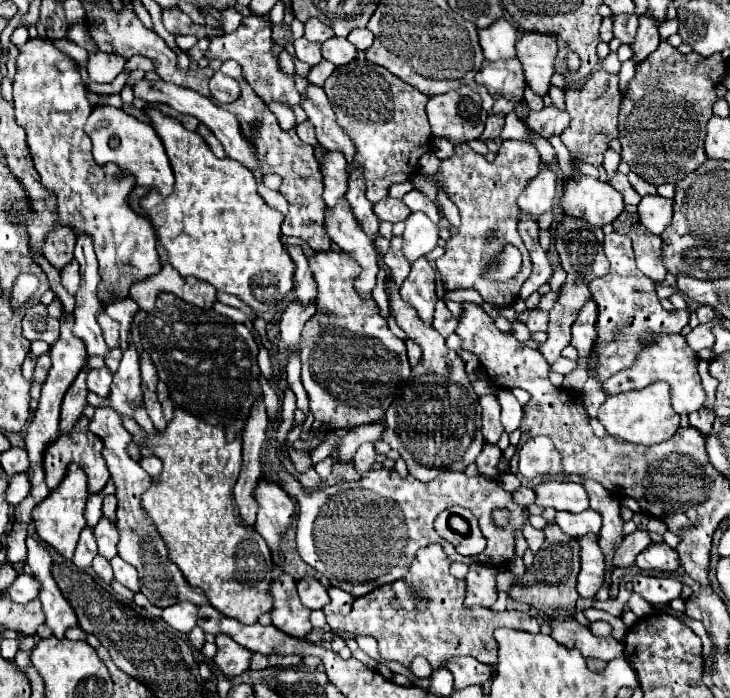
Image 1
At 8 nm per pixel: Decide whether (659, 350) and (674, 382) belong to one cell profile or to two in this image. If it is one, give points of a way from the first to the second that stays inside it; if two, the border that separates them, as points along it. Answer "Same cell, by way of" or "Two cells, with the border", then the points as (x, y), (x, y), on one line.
Same cell, by way of (663, 366)

